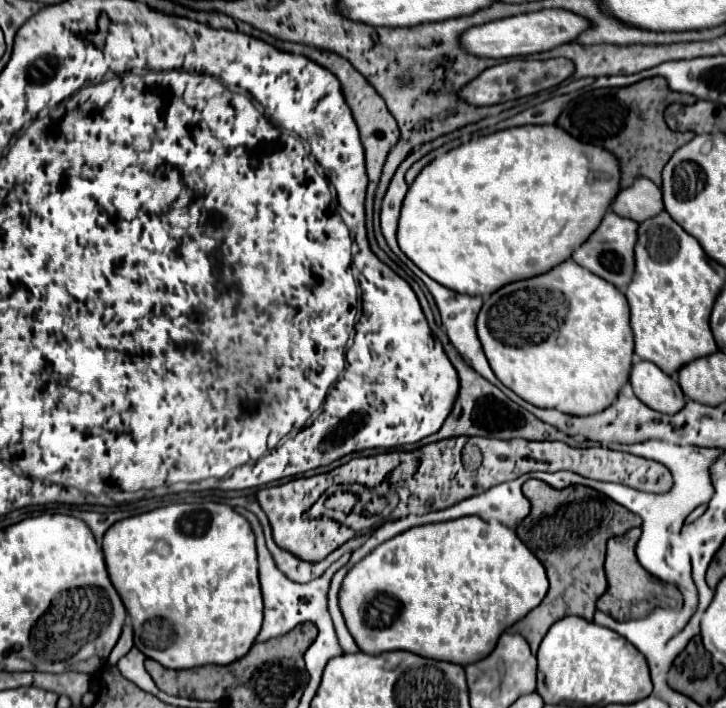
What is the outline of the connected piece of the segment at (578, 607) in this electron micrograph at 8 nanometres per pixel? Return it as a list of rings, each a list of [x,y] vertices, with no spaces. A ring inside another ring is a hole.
[[[529,479],[523,483],[523,495],[531,501],[531,513],[517,525],[515,531],[543,563],[551,587],[545,599],[529,611],[527,617],[509,627],[509,631],[523,635],[535,653],[549,627],[561,617],[579,615],[593,621],[595,603],[607,591],[603,571],[605,543],[609,537],[623,535],[631,527],[639,527],[641,519],[607,495],[583,485],[555,489],[539,479]]]

